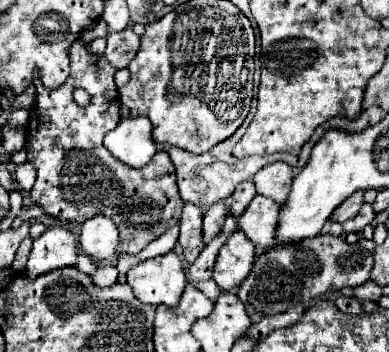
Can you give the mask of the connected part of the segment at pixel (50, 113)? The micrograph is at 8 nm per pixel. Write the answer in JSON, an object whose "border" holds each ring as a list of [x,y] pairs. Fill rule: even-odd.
{"border":[[[78,39],[70,51],[70,77],[64,87],[46,89],[36,83],[38,99],[28,119],[28,161],[38,171],[30,197],[54,221],[84,223],[94,215],[106,215],[120,231],[118,255],[138,255],[148,243],[180,221],[184,201],[176,185],[176,169],[166,149],[158,149],[154,159],[142,169],[132,169],[118,161],[102,145],[102,137],[120,123],[120,97],[114,85],[116,69],[102,57],[88,51]],[[74,89],[86,89],[92,97],[86,109],[74,103]]]}

